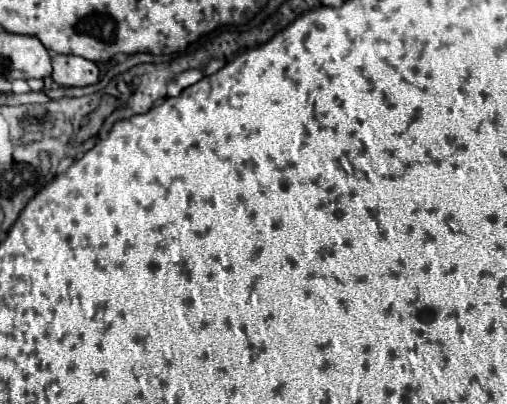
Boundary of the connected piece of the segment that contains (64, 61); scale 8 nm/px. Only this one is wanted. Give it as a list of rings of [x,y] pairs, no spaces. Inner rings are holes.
[[[53,55],[53,81],[63,87],[85,87],[99,81],[95,61],[77,55]]]

